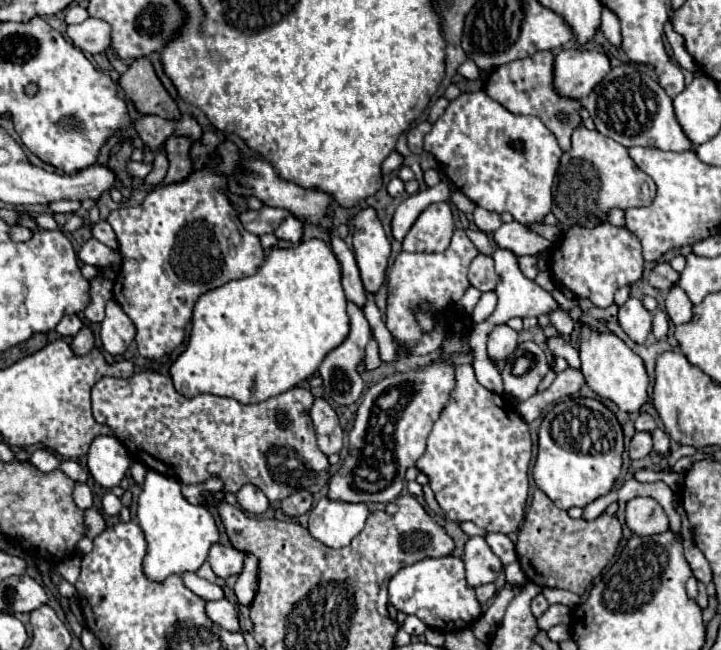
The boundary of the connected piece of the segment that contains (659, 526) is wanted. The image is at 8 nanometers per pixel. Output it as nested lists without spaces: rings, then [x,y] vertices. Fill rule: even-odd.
[[[632,498],[626,502],[626,526],[634,534],[662,534],[668,530],[668,516],[664,514],[662,506],[652,498]]]

